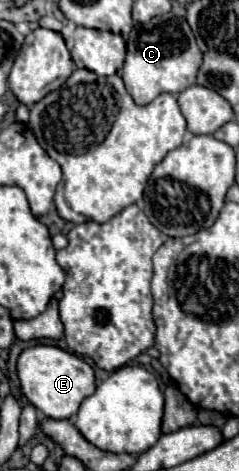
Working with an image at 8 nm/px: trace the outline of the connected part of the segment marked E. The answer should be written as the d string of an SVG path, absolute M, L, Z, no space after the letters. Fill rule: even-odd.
M37 344L25 348L17 360L17 376L21 382L21 392L27 396L27 400L53 420L65 420L73 416L83 398L95 392L93 368L83 358L69 354L57 346Z

